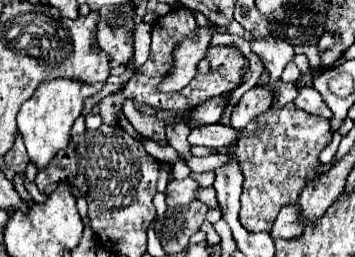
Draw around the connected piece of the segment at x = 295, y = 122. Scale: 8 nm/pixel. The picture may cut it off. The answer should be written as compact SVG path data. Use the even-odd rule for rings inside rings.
M294 104L280 110L266 110L256 118L262 122L260 134L240 138L238 160L244 172L240 222L250 232L270 232L282 206L294 204L308 180L314 180L316 166L320 164L320 150L332 140L330 122L310 116Z

